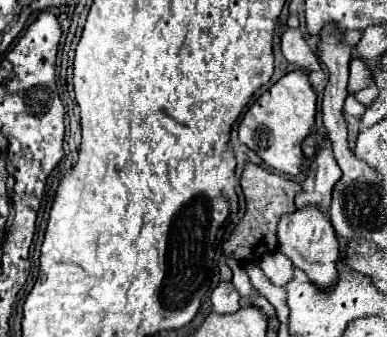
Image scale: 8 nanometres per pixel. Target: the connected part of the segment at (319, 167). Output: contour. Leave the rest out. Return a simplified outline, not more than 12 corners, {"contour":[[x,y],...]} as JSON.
{"contour":[[323,142],[295,196],[297,210],[327,214],[339,164]]}

